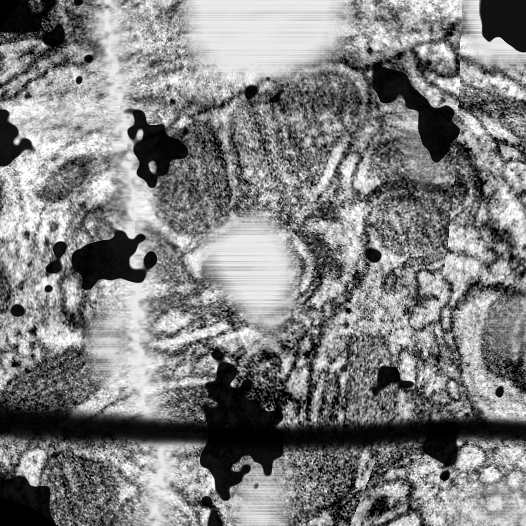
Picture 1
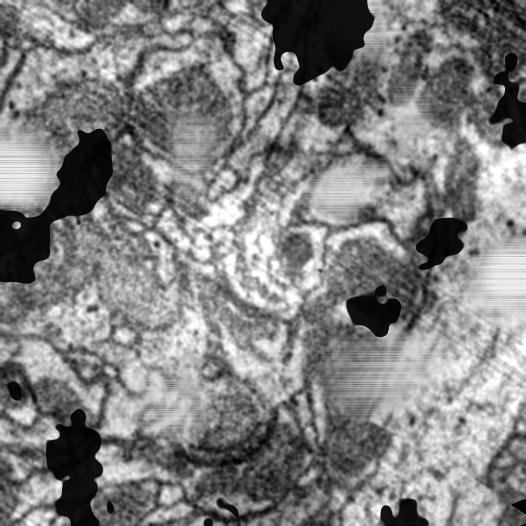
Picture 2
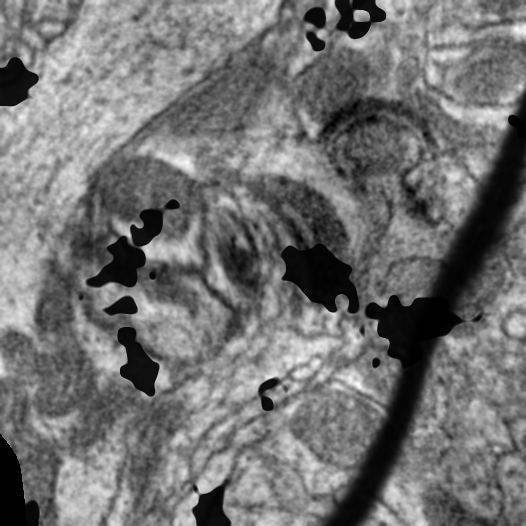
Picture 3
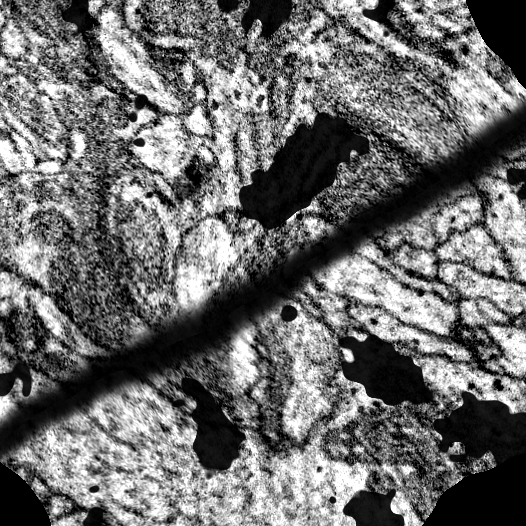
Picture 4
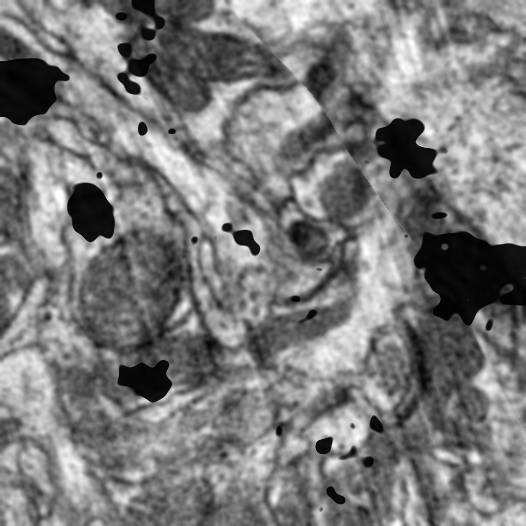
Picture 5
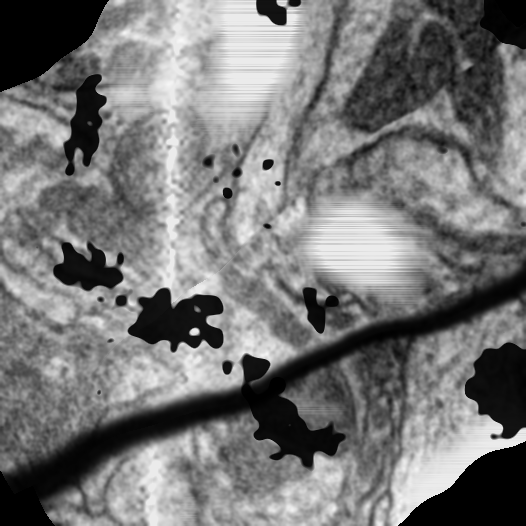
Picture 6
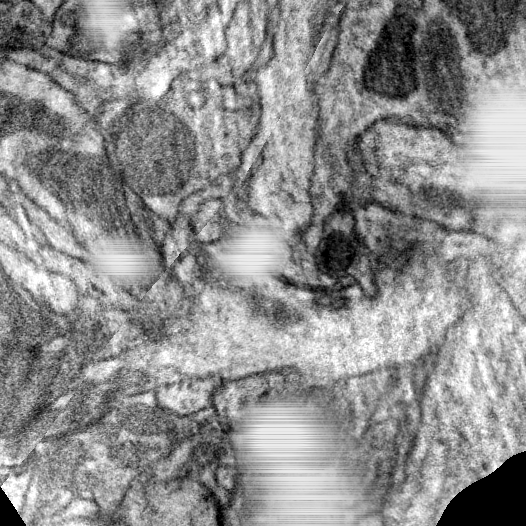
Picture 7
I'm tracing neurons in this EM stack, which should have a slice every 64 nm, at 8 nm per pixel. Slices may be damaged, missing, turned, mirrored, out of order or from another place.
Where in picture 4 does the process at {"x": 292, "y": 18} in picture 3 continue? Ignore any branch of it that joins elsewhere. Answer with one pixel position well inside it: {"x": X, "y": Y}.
{"x": 60, "y": 364}

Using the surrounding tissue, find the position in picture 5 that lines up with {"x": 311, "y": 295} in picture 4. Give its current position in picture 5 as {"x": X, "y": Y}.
{"x": 231, "y": 177}

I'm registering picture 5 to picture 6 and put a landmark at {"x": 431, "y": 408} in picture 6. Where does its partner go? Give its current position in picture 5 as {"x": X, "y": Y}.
{"x": 492, "y": 193}

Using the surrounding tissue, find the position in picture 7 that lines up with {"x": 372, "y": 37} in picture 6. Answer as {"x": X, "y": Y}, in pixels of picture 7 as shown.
{"x": 379, "y": 13}

